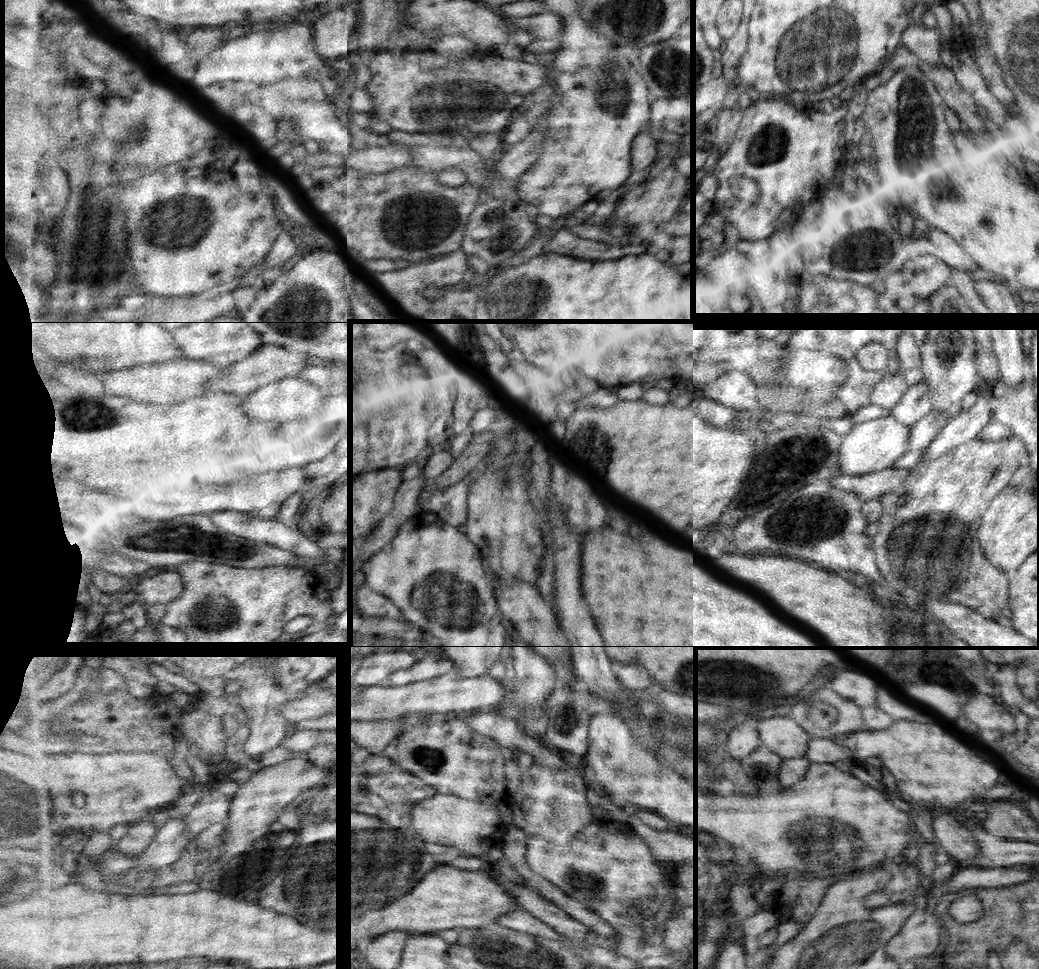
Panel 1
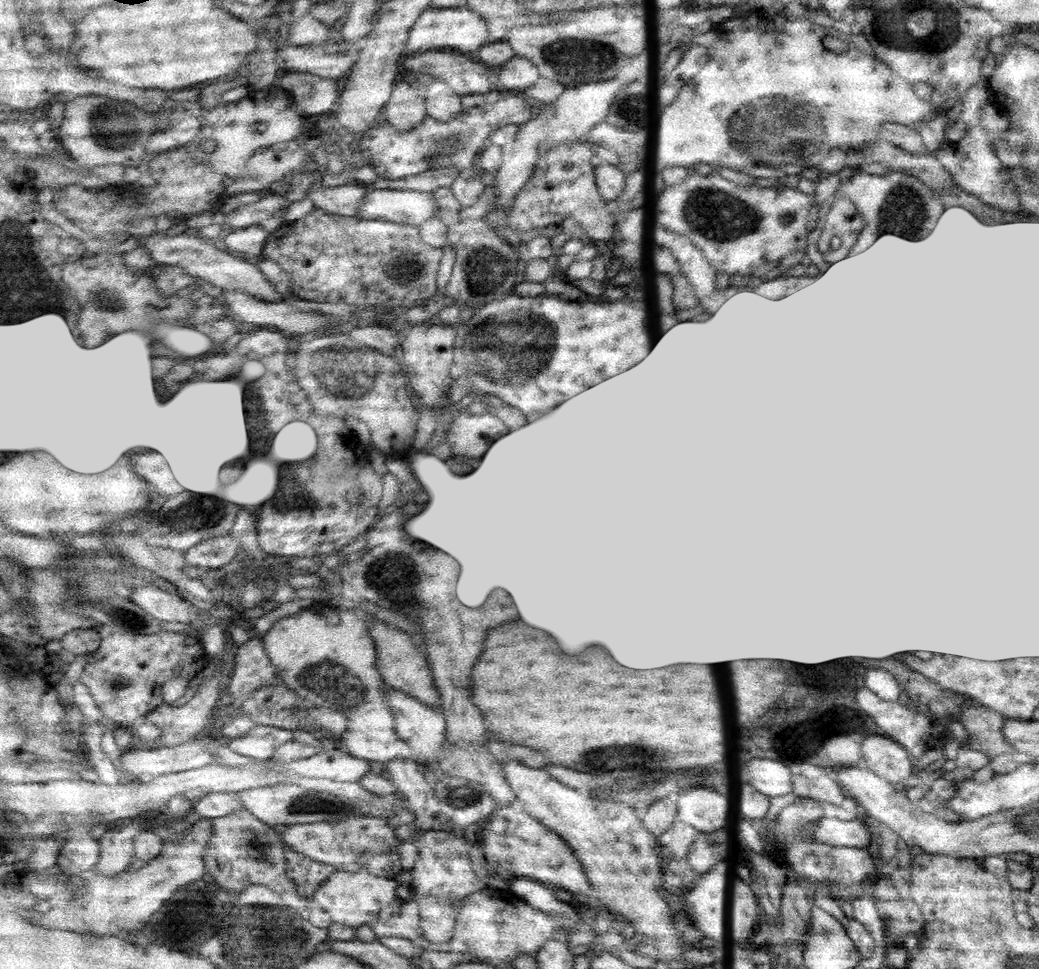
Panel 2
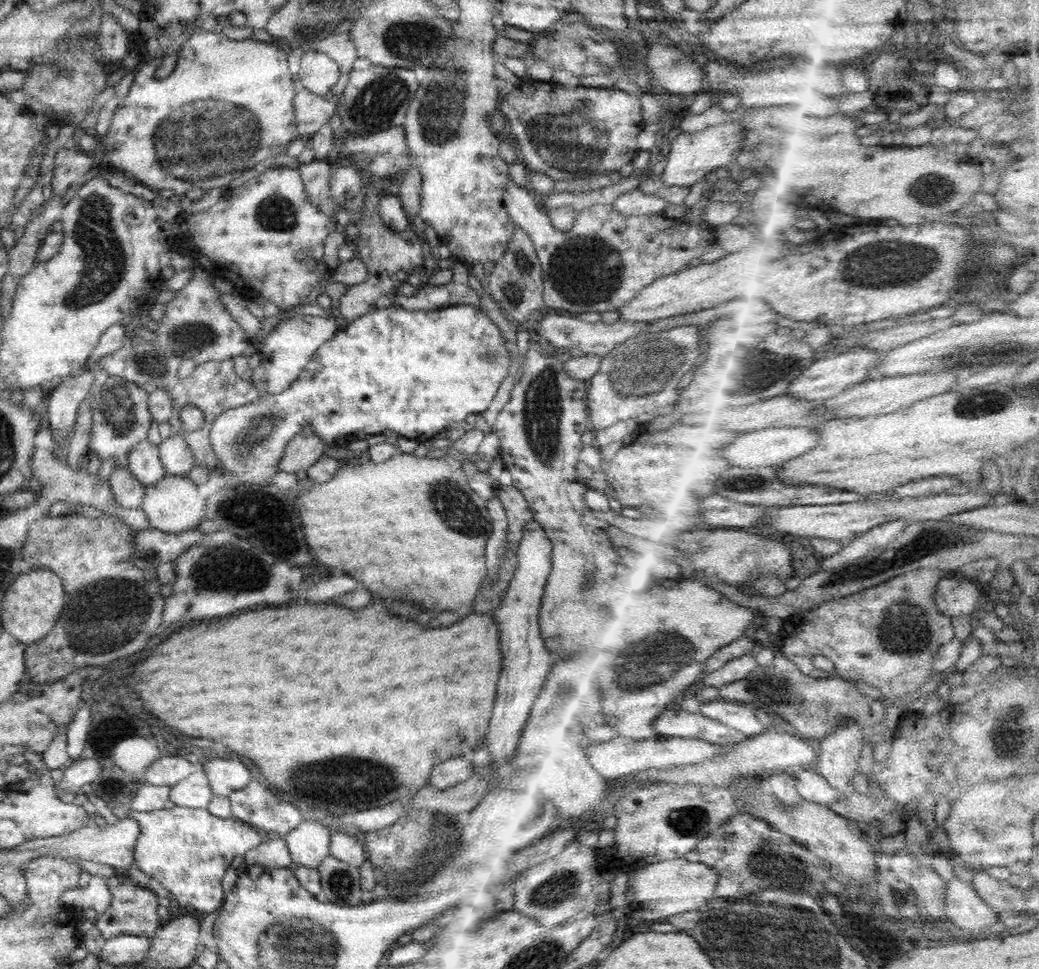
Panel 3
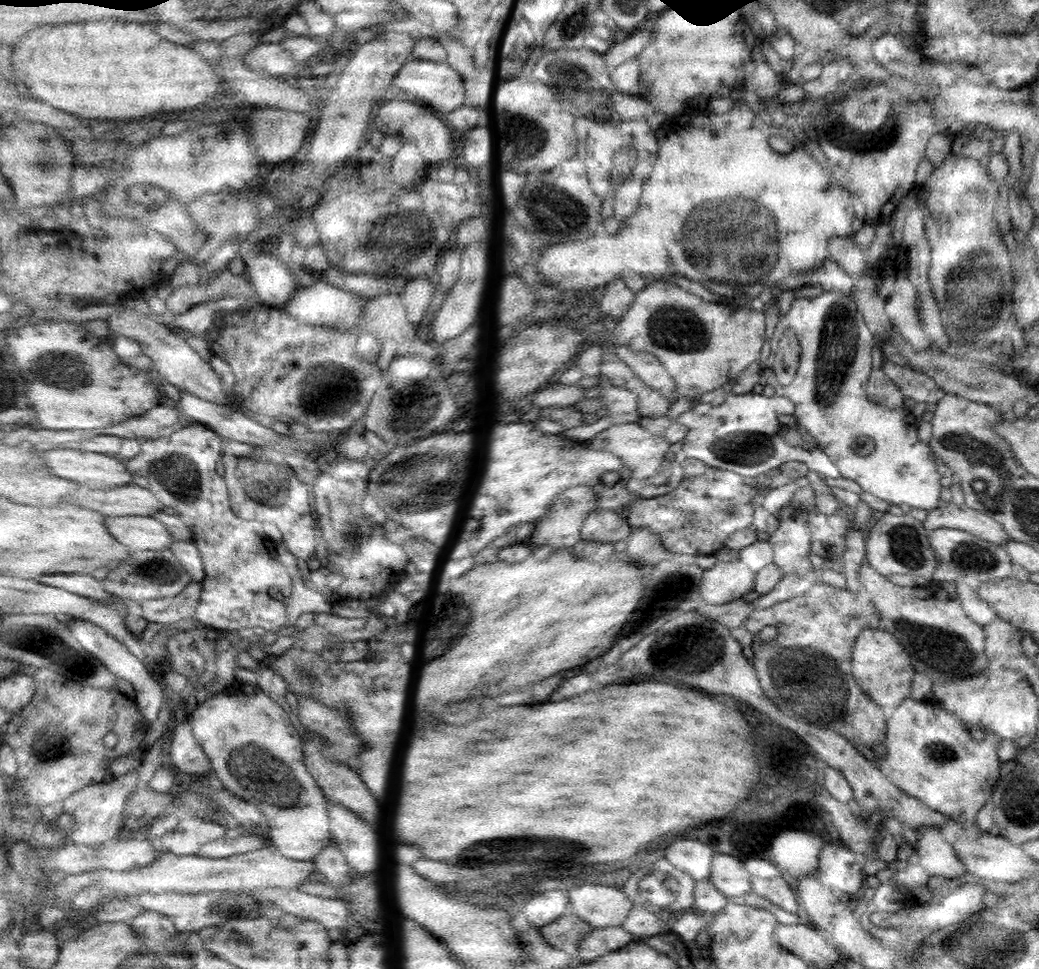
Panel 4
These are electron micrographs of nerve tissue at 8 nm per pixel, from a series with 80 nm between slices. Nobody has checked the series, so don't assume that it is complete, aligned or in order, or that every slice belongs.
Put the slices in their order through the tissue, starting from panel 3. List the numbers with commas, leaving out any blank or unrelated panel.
3, 1, 4, 2

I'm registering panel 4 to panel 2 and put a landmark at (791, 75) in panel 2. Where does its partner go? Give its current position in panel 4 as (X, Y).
(739, 177)

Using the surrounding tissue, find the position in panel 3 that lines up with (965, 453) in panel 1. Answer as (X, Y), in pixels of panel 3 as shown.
(95, 525)

